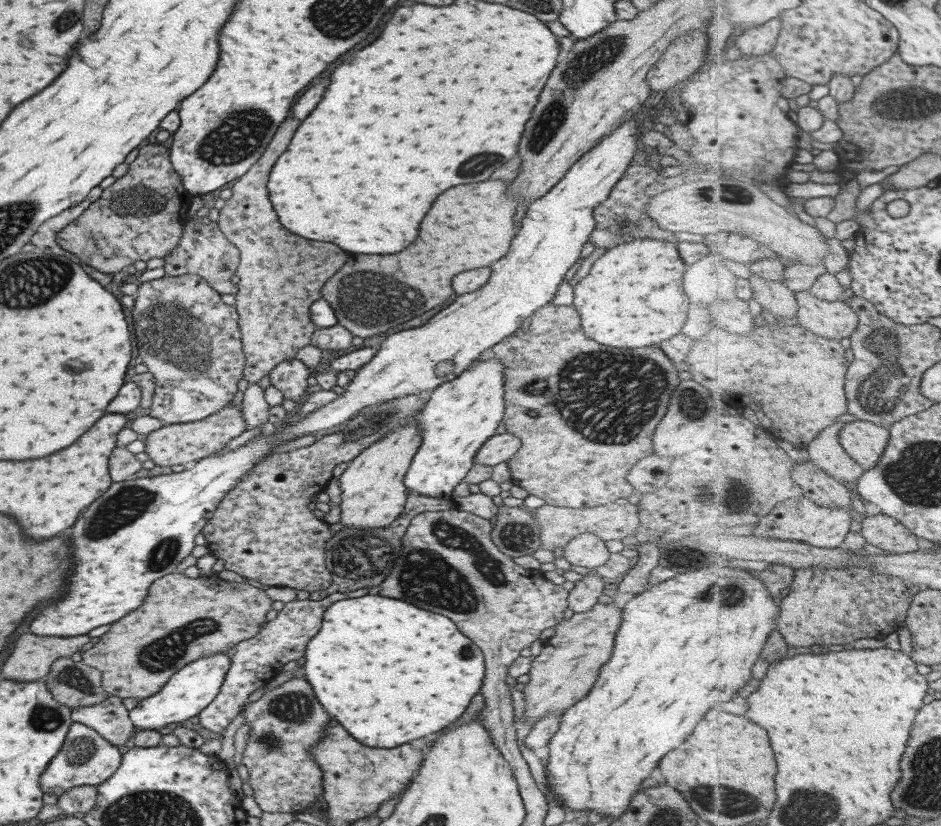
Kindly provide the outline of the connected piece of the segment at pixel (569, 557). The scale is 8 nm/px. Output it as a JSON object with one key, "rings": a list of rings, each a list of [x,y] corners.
{"rings":[[[591,532],[571,538],[562,548],[563,558],[573,566],[594,569],[607,560],[608,550],[604,541]]]}

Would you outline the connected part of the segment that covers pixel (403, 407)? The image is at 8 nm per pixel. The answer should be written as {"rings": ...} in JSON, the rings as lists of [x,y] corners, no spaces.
{"rings":[[[428,391],[413,393],[397,397],[389,401],[370,406],[365,414],[355,414],[351,420],[344,423],[343,428],[321,433],[311,445],[295,450],[273,453],[241,478],[241,481],[231,487],[218,502],[215,510],[205,526],[202,534],[205,546],[216,559],[223,560],[223,568],[239,574],[243,578],[253,579],[266,587],[288,586],[293,590],[315,592],[323,590],[331,584],[331,573],[325,567],[325,542],[328,542],[332,533],[322,519],[316,518],[307,509],[311,496],[324,490],[325,485],[332,477],[332,470],[340,462],[348,463],[361,450],[377,442],[387,432],[395,430],[397,426],[405,426],[417,414],[427,399]]]}

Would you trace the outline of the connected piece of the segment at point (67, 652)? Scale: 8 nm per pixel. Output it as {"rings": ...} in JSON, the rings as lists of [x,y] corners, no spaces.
{"rings":[[[21,634],[13,652],[1,666],[1,676],[12,682],[36,682],[49,673],[51,663],[59,657],[70,657],[89,645],[89,636],[79,638],[41,638]]]}

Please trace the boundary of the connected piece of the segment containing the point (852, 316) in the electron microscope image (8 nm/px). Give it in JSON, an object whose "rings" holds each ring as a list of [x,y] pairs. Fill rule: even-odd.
{"rings":[[[810,291],[796,293],[796,298],[800,306],[796,321],[815,335],[840,341],[856,332],[859,316],[843,300],[821,300]]]}

